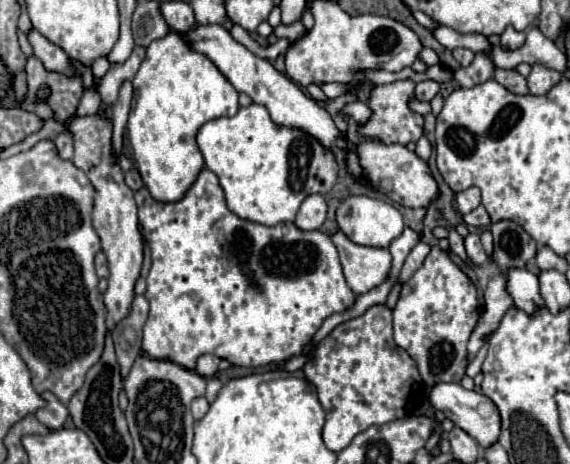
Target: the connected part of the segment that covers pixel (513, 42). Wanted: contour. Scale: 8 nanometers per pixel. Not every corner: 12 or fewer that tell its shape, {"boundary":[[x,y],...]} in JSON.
{"boundary":[[506,27],[502,45],[518,49],[524,45],[526,33]]}

